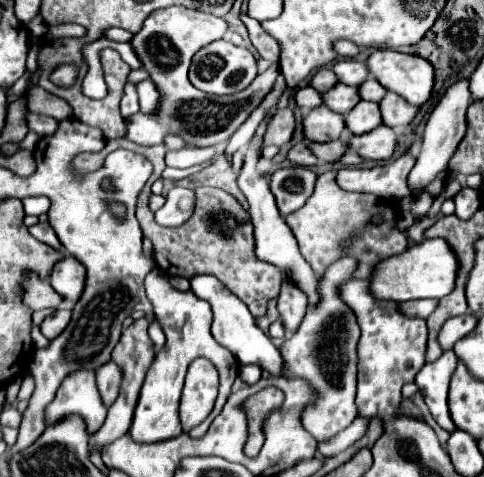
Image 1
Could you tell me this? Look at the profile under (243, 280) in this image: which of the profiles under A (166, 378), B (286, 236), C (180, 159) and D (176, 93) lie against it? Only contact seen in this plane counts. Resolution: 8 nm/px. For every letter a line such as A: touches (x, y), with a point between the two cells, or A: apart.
A: touches (161, 272)
B: touches (255, 251)
C: touches (164, 160)
D: touches (141, 145)

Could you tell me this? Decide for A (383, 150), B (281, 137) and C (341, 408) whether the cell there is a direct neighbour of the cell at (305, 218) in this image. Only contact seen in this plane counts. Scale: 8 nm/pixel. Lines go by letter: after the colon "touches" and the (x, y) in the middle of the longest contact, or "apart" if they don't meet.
A: apart
B: apart
C: touches (339, 259)

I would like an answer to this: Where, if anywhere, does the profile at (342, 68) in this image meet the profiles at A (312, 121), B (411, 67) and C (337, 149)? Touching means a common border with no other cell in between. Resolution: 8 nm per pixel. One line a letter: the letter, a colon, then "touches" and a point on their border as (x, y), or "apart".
A: apart
B: touches (366, 67)
C: apart

